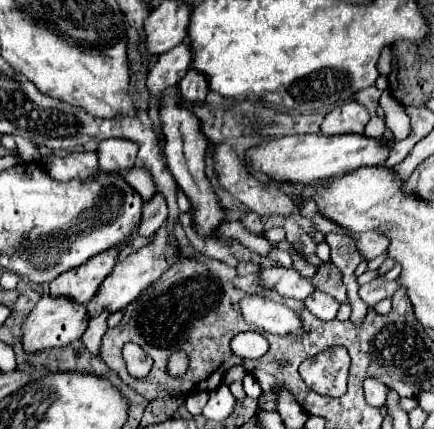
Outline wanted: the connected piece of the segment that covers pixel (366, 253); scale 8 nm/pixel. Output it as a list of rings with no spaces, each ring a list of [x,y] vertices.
[[[363,233],[357,239],[357,251],[361,253],[363,261],[373,261],[387,249],[387,237],[379,233]]]

